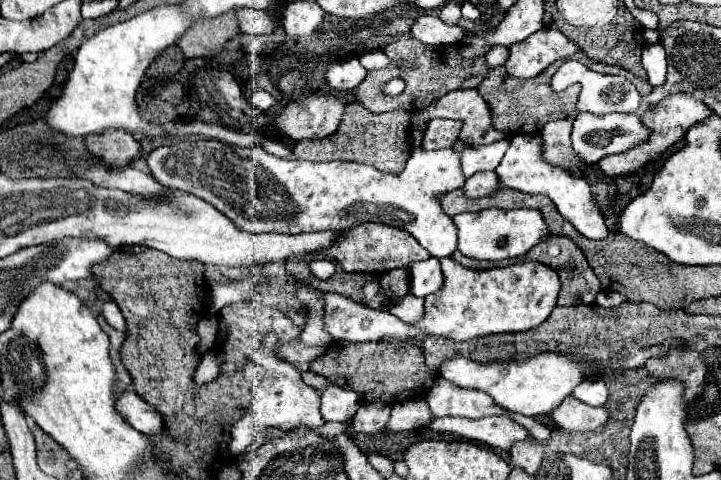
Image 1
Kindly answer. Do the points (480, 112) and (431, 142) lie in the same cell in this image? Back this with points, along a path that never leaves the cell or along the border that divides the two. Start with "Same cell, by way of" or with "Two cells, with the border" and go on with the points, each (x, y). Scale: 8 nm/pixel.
Two cells, with the border (425, 131), (427, 130), (428, 123), (432, 121), (432, 119), (453, 119), (461, 122), (461, 129), (458, 135), (458, 140)

